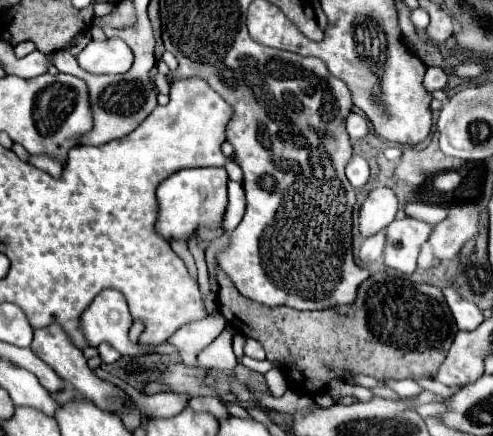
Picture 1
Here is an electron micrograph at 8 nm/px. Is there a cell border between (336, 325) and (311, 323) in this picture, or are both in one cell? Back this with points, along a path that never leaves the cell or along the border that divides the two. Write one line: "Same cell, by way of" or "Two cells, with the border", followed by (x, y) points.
Same cell, by way of (323, 329)

